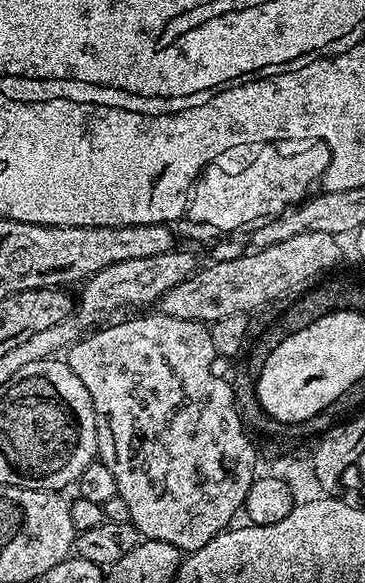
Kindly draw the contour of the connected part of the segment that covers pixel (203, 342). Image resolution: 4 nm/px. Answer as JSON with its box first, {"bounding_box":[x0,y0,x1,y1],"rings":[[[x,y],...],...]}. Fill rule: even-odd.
{"bounding_box":[65,313,257,553],"rings":[[[147,313],[136,314],[139,315],[136,319],[127,319],[124,323],[112,322],[110,325],[100,326],[90,333],[84,334],[82,338],[66,349],[65,361],[69,365],[69,369],[73,369],[73,373],[77,373],[77,377],[81,377],[81,385],[85,385],[85,389],[89,389],[97,425],[97,449],[99,450],[97,459],[98,462],[109,465],[109,473],[113,473],[113,478],[117,481],[118,495],[123,498],[125,505],[129,505],[130,523],[139,530],[143,539],[165,541],[176,547],[181,553],[190,553],[201,549],[209,541],[213,541],[213,537],[220,531],[230,528],[233,523],[231,518],[237,513],[240,514],[251,484],[256,480],[254,475],[254,469],[257,466],[255,447],[251,444],[252,436],[235,403],[232,384],[227,379],[223,380],[215,372],[217,356],[210,330],[197,321],[181,321],[181,317],[169,317],[158,313],[143,314]]]}

